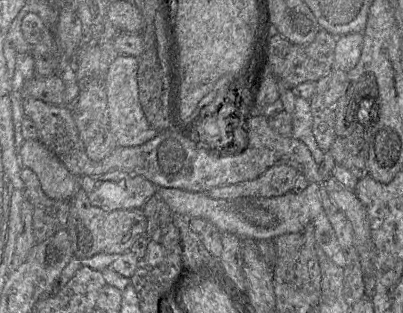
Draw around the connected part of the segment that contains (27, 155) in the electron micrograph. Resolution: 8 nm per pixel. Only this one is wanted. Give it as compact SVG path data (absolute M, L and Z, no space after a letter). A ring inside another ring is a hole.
M38 139L25 140L18 150L19 161L37 176L43 192L54 200L70 200L80 188L62 162Z

